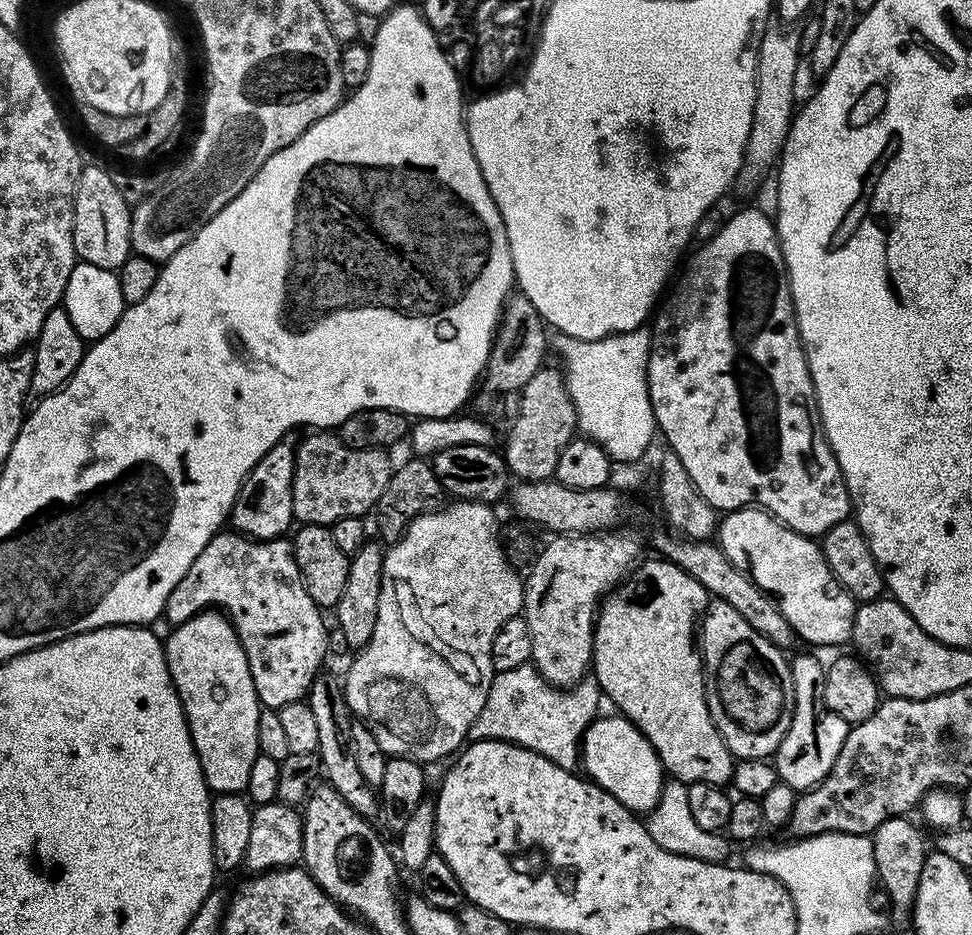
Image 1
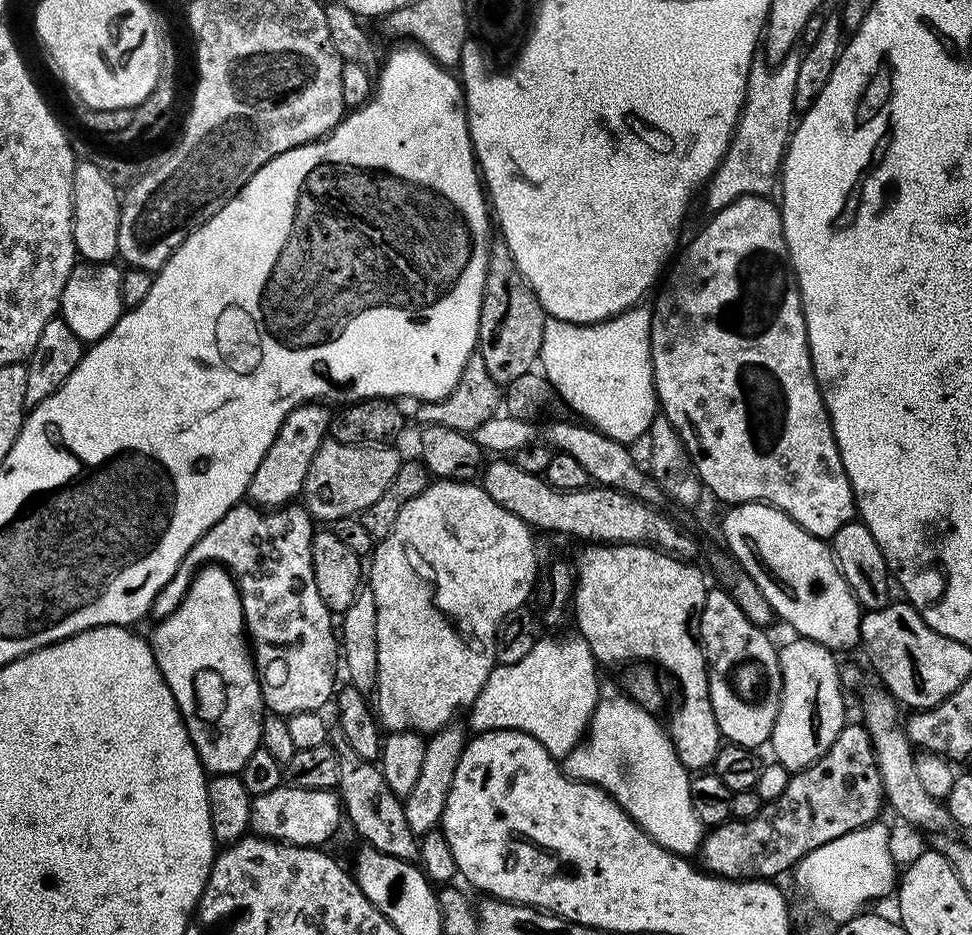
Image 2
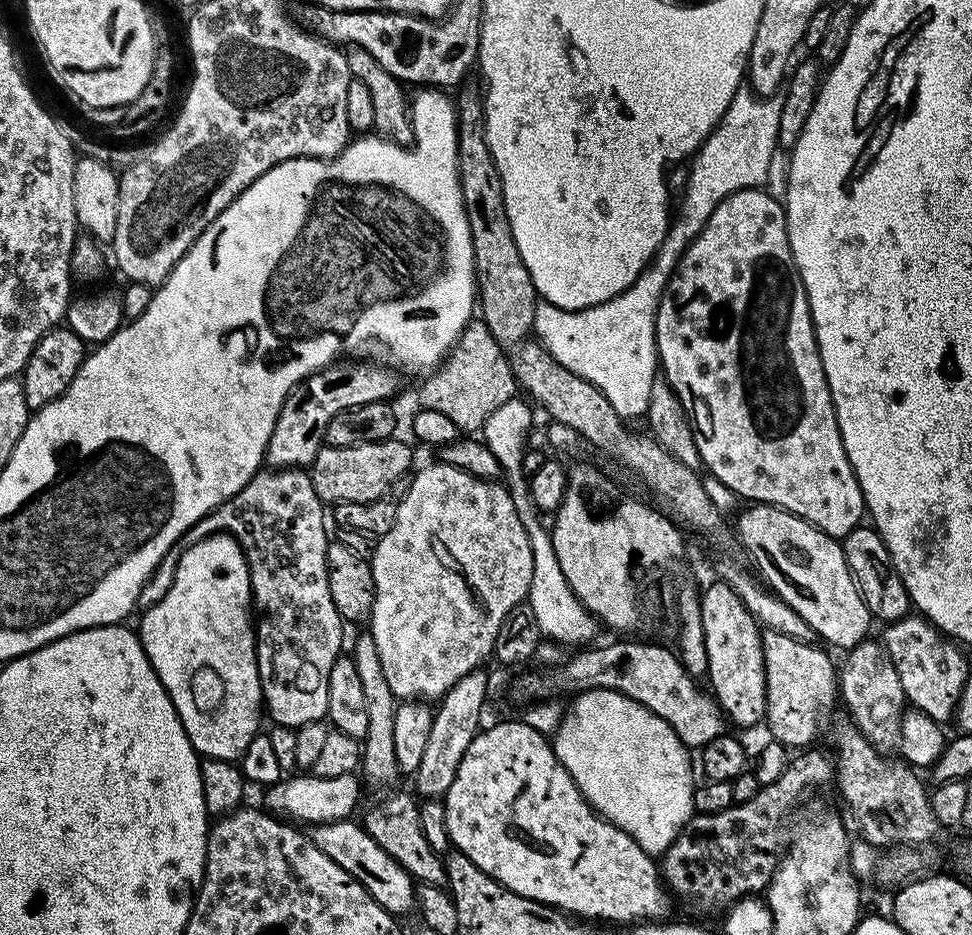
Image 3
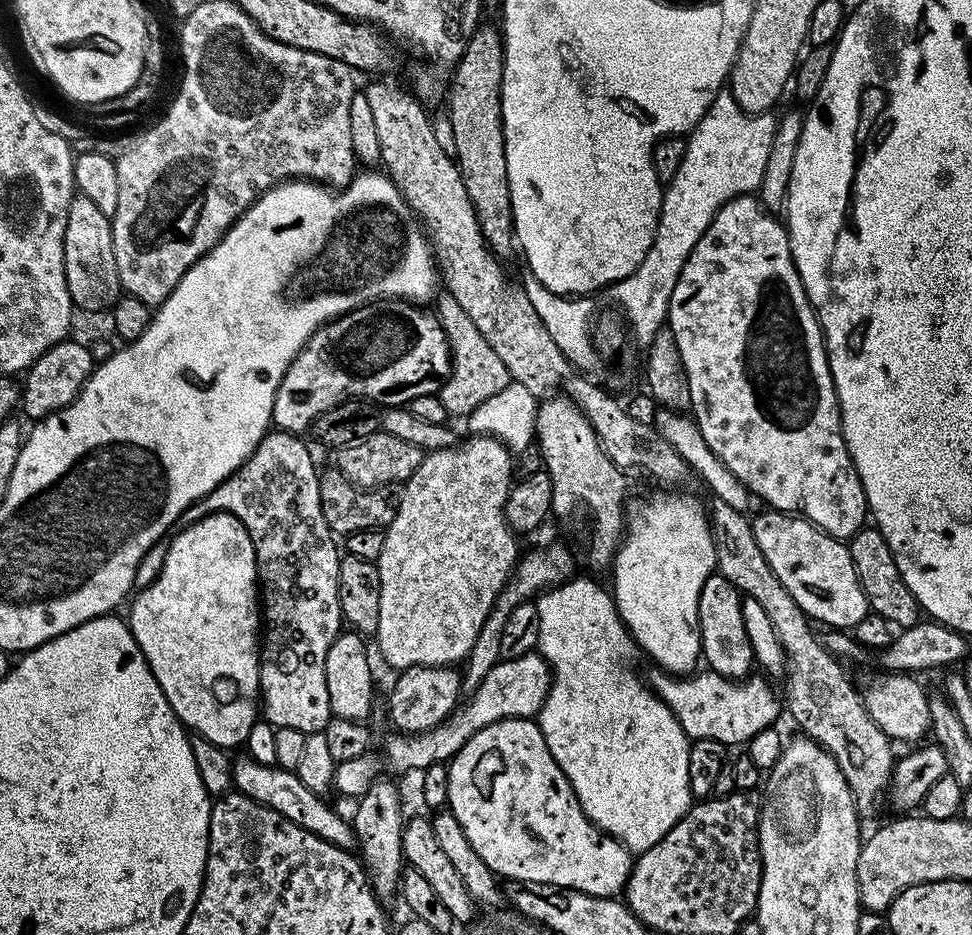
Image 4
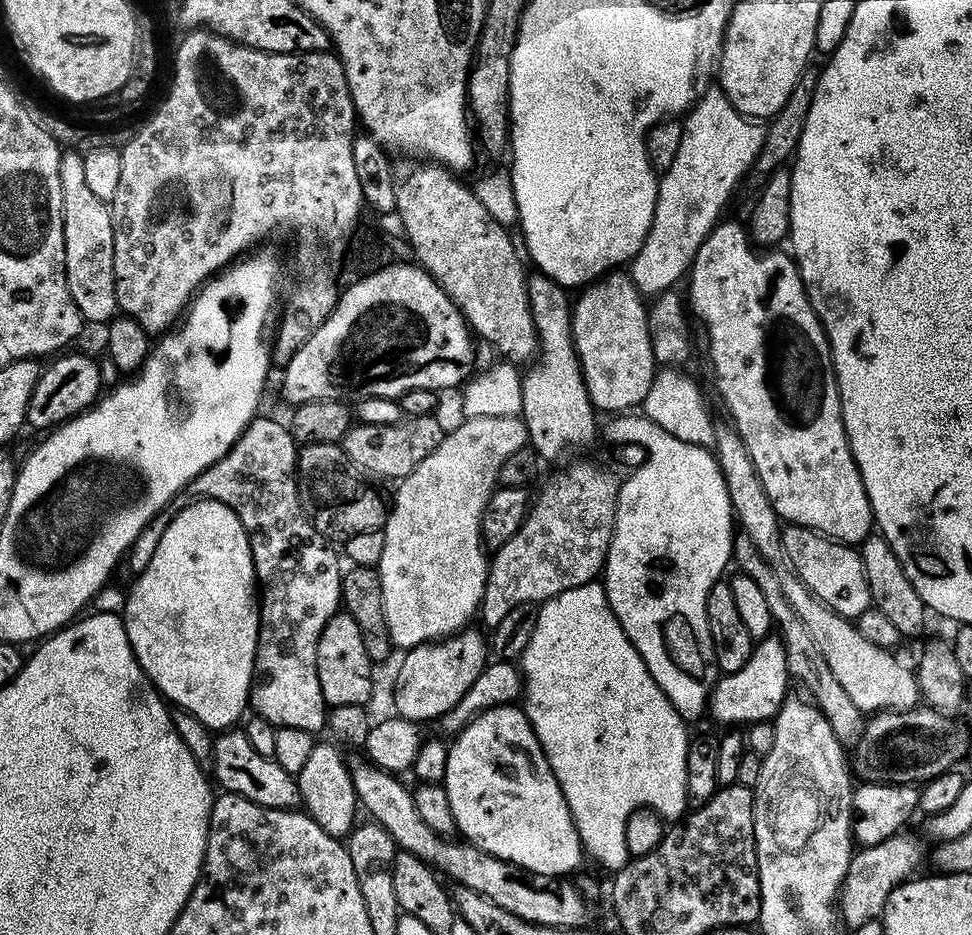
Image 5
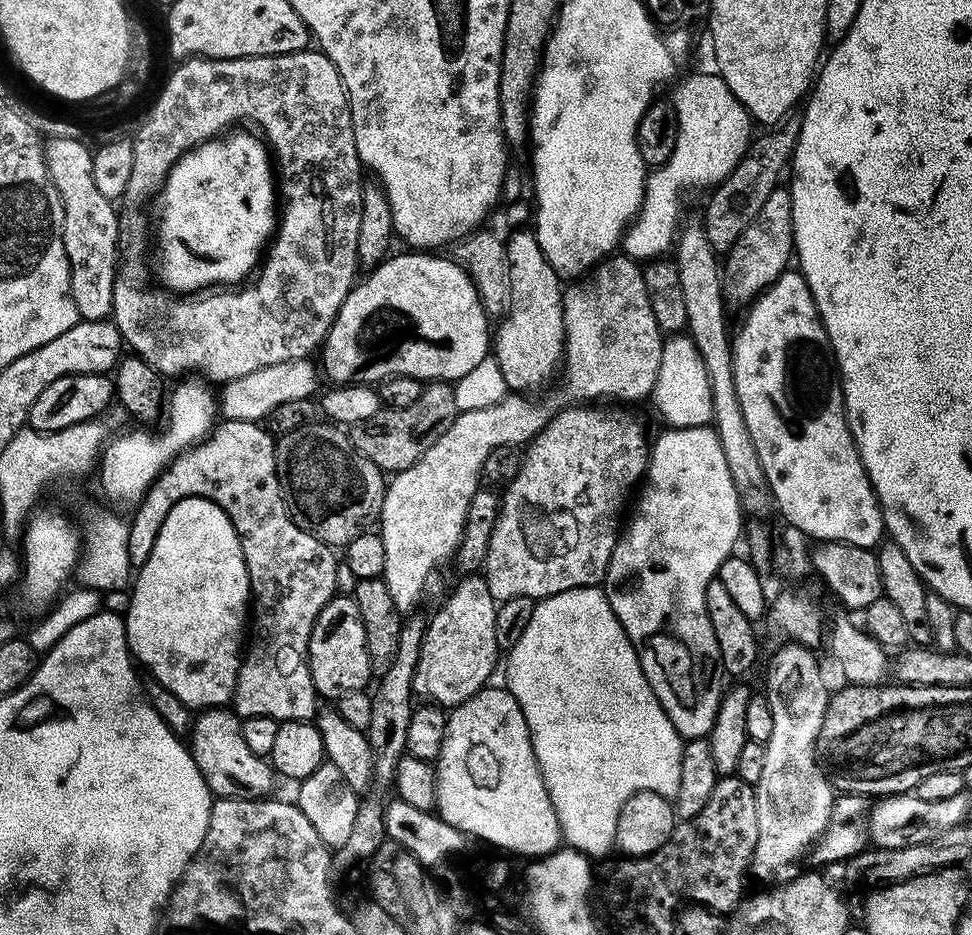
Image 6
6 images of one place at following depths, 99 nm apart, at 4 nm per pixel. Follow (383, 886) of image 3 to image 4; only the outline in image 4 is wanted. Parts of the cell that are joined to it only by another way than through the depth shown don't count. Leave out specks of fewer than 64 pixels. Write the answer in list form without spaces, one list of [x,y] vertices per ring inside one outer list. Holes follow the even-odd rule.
[[[240,754],[240,757],[237,755],[232,761],[232,783],[235,791],[250,797],[254,802],[258,802],[278,814],[282,814],[290,822],[302,826],[302,830],[310,830],[310,834],[314,834],[318,838],[322,838],[326,842],[330,842],[339,848],[347,850],[356,848],[356,836],[352,832],[351,823],[349,823],[345,817],[343,820],[343,818],[324,801],[325,797],[321,795],[321,793],[310,790],[310,786],[305,786],[302,782],[302,778],[298,778],[295,772],[288,772],[285,768],[278,768],[270,764],[263,764],[262,762],[254,762],[254,758],[250,758],[247,754]]]

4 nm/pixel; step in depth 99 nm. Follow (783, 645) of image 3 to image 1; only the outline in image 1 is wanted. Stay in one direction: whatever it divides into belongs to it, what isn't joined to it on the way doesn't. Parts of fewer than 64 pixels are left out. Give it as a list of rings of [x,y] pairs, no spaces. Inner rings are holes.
[[[800,656],[791,661],[794,678],[794,714],[786,738],[774,757],[777,777],[796,789],[797,793],[815,788],[832,774],[832,767],[848,737],[849,723],[827,708],[823,698],[825,665],[812,656]]]

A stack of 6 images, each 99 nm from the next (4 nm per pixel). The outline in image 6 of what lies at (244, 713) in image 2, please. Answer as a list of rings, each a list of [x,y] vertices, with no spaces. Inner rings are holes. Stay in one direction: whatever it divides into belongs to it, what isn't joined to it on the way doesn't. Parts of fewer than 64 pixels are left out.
[[[191,496],[172,506],[146,562],[135,573],[131,592],[124,629],[133,657],[152,671],[151,679],[155,683],[182,698],[188,708],[225,707],[236,692],[246,621],[250,616],[250,585],[241,539],[220,504]]]

